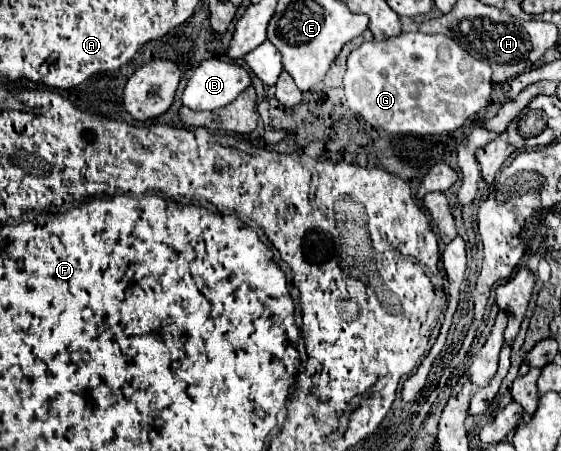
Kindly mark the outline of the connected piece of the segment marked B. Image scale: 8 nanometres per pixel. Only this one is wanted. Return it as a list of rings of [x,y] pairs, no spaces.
[[[208,58],[200,62],[182,94],[184,106],[192,110],[216,110],[230,104],[250,86],[250,74],[240,64]]]

